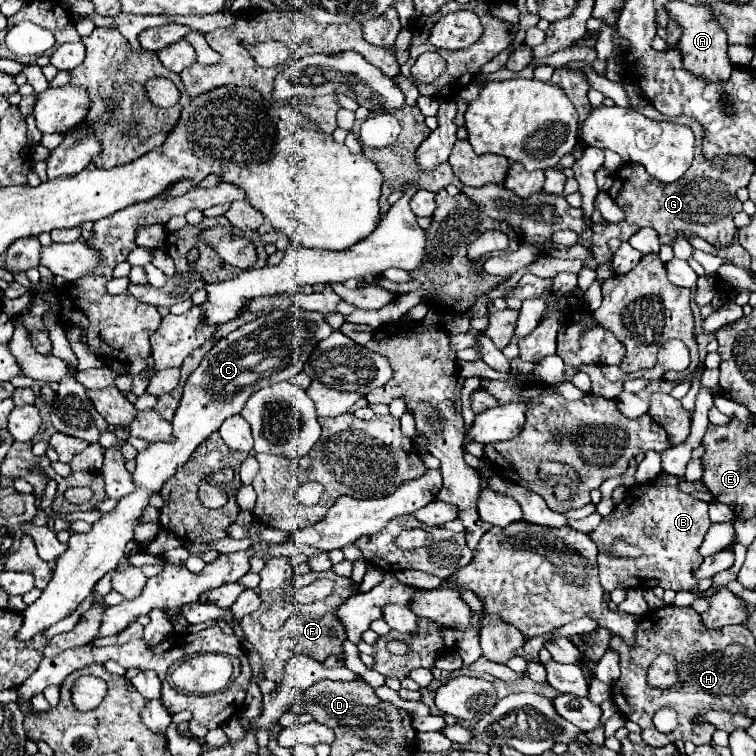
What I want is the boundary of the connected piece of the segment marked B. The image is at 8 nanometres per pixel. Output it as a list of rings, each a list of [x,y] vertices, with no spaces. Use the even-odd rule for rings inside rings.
[[[666,472],[657,476],[656,482],[642,486],[634,486],[627,491],[626,498],[606,516],[600,526],[590,534],[590,538],[598,546],[598,568],[600,568],[600,584],[604,592],[612,592],[614,588],[670,588],[674,592],[692,590],[696,586],[696,578],[692,578],[692,570],[700,566],[702,556],[698,554],[698,546],[704,540],[704,534],[710,528],[708,504],[690,498],[680,492],[678,480]],[[660,526],[660,544],[646,544],[646,530]],[[616,540],[624,540],[632,546],[642,548],[642,556],[638,558],[620,558],[612,556],[610,546]]]

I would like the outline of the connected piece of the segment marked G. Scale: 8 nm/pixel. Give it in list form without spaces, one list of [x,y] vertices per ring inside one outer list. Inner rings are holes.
[[[690,120],[688,126],[692,130],[698,130],[698,132],[694,132],[696,134],[696,156],[694,156],[692,166],[684,174],[684,178],[680,178],[678,182],[664,184],[656,178],[648,176],[644,166],[636,166],[636,164],[624,164],[620,170],[616,170],[614,184],[608,190],[608,194],[626,212],[626,222],[604,224],[604,226],[596,224],[592,228],[592,232],[594,232],[592,252],[594,252],[598,266],[604,266],[606,262],[610,262],[610,260],[606,260],[606,250],[608,250],[606,242],[610,238],[628,242],[628,238],[644,226],[654,228],[658,232],[660,244],[668,244],[668,246],[672,246],[678,230],[684,230],[686,236],[698,234],[700,238],[704,238],[706,242],[710,242],[714,246],[728,246],[732,242],[732,238],[736,234],[734,216],[742,210],[742,202],[736,198],[736,190],[748,186],[750,176],[754,174],[754,162],[746,156],[734,156],[734,162],[728,162],[728,166],[710,164],[702,156],[704,128],[696,120]]]

